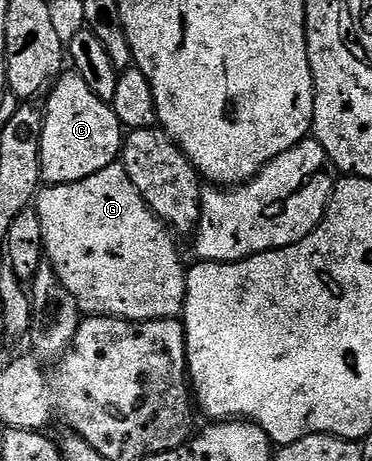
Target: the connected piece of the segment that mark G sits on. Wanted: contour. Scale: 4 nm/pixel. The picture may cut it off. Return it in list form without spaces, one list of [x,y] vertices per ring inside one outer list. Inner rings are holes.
[[[116,163],[97,171],[97,175],[89,175],[77,183],[65,183],[64,185],[47,185],[38,190],[33,201],[33,208],[41,223],[41,239],[46,264],[55,273],[68,296],[83,315],[96,317],[117,317],[127,321],[169,320],[178,318],[183,311],[183,283],[185,280],[184,266],[179,266],[179,253],[175,250],[176,238],[172,236],[166,225],[151,212],[150,207],[143,202],[141,195],[133,187],[129,175],[124,171],[122,164]]]

